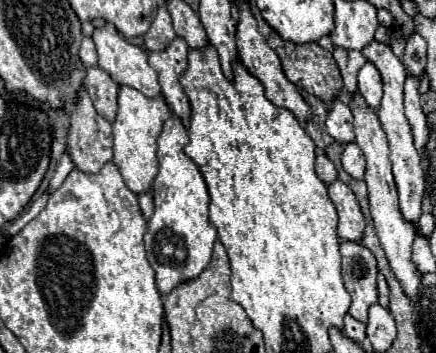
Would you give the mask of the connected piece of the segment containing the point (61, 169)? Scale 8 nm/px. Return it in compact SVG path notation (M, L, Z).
M69 152L63 154L61 160L59 160L59 166L57 166L57 172L55 172L55 176L53 176L51 184L49 184L49 194L61 186L61 182L67 178L67 174L69 174L73 168L75 168L75 164L73 164L73 160L71 160L71 154L69 154Z

